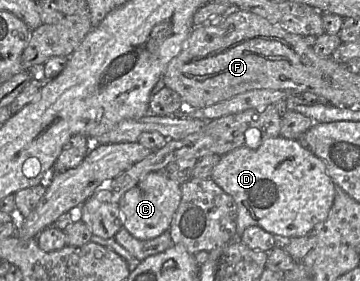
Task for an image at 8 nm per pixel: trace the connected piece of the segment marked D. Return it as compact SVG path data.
M280 135L262 140L257 148L250 148L245 144L223 155L214 168L211 179L229 194L237 205L237 227L232 241L241 240L244 230L252 225L258 225L273 235L285 238L305 236L326 220L335 198L336 184L322 159L300 141Z

